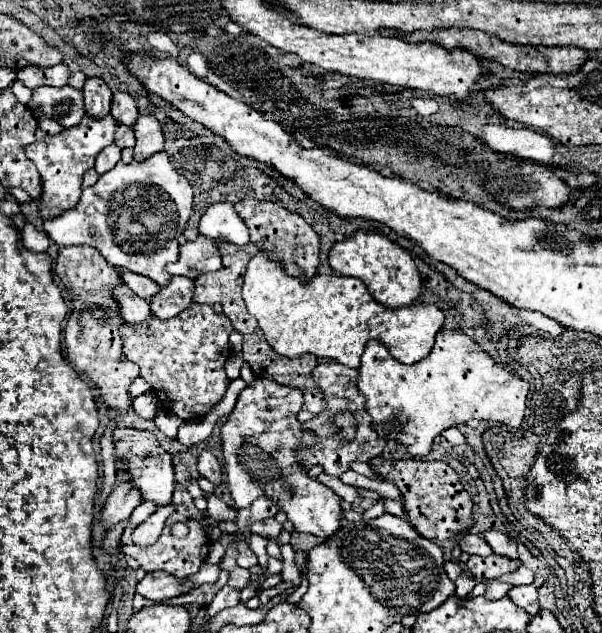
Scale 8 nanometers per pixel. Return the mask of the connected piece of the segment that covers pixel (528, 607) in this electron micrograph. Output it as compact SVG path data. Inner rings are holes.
M528 584L528 586L512 586L508 590L508 598L516 606L524 608L530 616L540 610L540 606L538 606L538 594L536 594L536 586L534 584Z

